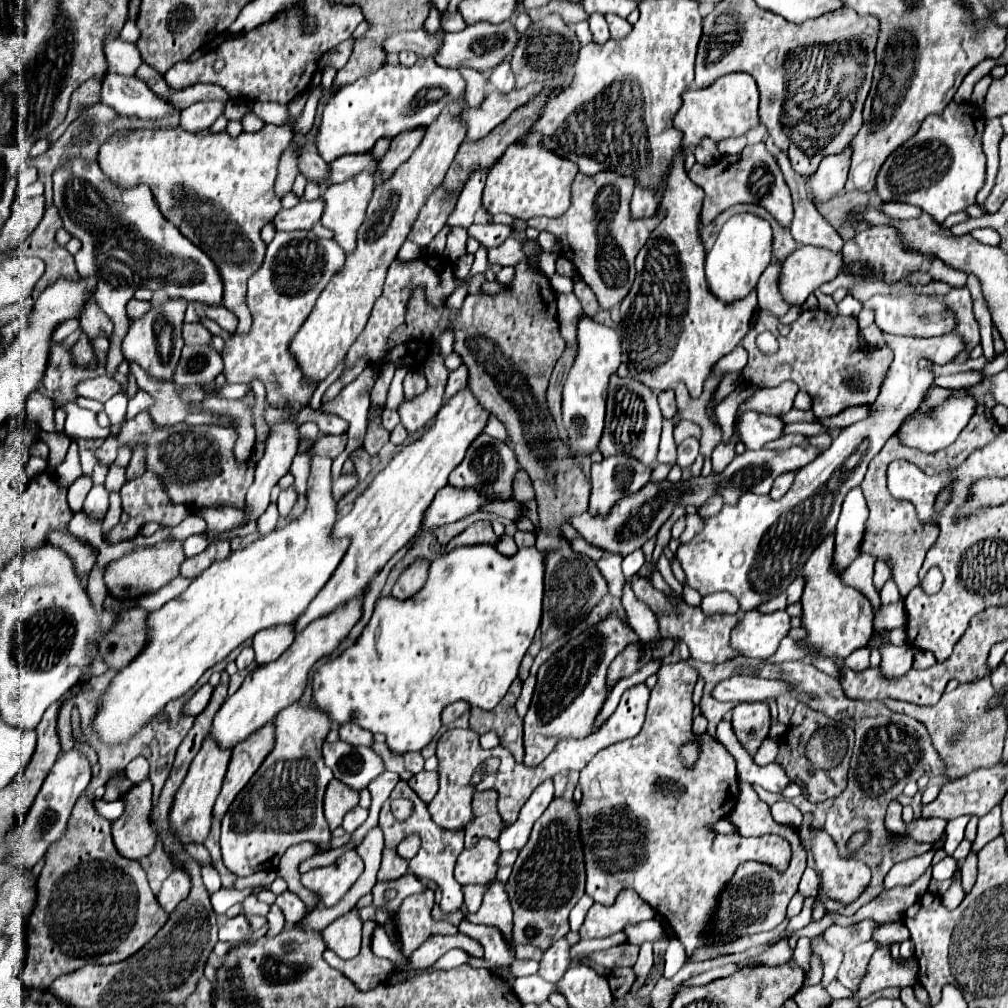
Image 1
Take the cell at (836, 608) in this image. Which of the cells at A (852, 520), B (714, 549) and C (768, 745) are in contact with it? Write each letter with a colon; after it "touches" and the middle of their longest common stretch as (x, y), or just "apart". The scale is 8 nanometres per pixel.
A: touches (834, 553)
B: touches (813, 550)
C: apart

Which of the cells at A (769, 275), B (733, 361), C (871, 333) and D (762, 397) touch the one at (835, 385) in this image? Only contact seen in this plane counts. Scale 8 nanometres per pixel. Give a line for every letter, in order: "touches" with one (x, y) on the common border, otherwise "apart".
A: touches (769, 310)
B: touches (747, 356)
C: touches (864, 346)
D: touches (784, 382)

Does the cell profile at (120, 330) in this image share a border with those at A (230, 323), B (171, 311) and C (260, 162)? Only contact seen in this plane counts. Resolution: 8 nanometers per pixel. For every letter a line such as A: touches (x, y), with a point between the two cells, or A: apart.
A: touches (211, 305)
B: touches (123, 339)
C: touches (169, 222)

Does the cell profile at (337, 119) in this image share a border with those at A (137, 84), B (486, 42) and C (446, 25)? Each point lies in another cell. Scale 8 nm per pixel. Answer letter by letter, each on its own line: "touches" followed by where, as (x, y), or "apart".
A: apart
B: touches (443, 66)
C: apart

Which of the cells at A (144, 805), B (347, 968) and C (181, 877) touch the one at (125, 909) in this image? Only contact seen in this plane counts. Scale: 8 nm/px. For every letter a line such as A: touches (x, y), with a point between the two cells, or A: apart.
A: touches (117, 849)
B: apart
C: touches (159, 905)

